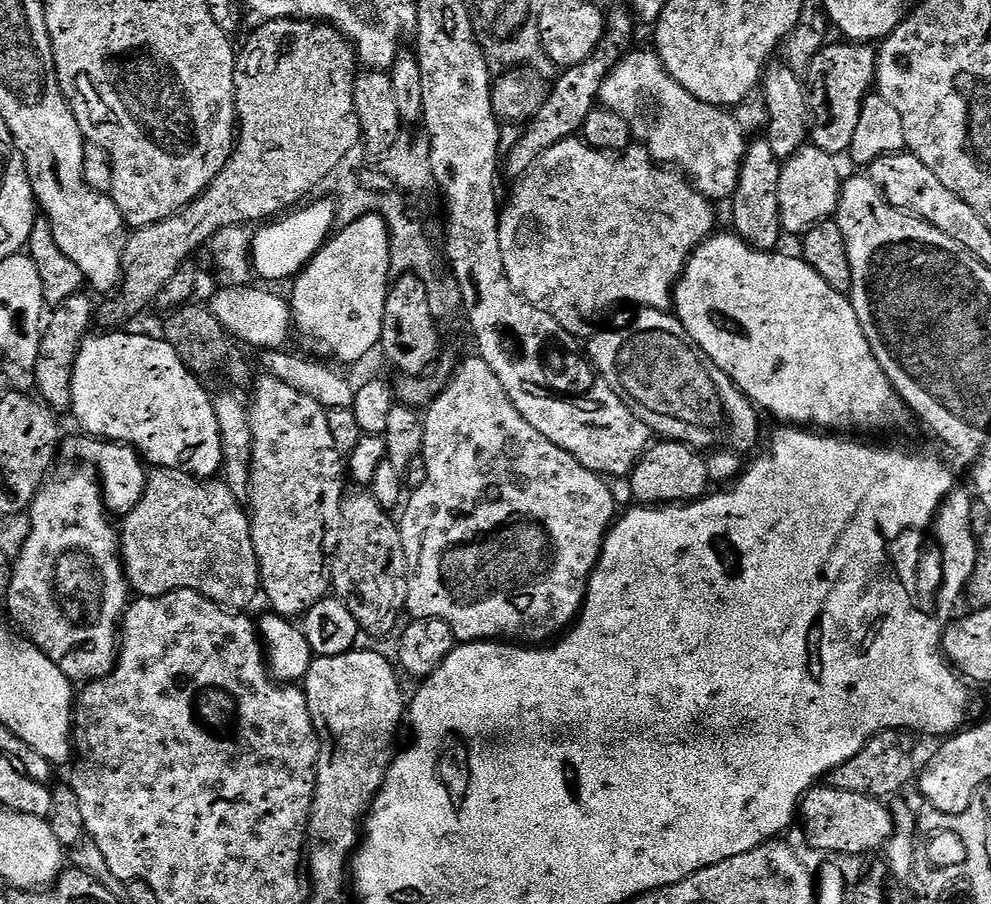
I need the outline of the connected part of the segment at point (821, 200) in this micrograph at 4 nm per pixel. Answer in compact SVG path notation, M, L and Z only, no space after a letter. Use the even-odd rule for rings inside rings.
M816 150L804 153L801 158L799 156L789 159L787 163L780 169L779 180L779 206L781 216L781 227L788 233L802 236L809 229L816 227L817 224L825 223L833 219L839 211L840 193L843 191L843 181L839 176L832 172L830 162L832 162L831 155L821 153Z

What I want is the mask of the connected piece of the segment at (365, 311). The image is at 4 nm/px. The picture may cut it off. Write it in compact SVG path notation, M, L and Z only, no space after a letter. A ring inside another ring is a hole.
M367 214L345 225L295 277L290 307L298 332L313 340L322 355L337 356L344 364L356 364L380 342L382 314L393 279L392 233L380 214Z

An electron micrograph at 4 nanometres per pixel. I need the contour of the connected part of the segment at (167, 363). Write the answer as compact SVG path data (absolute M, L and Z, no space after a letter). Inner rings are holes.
M112 330L104 334L108 336L89 335L80 347L72 375L70 412L85 428L81 429L89 437L135 448L156 470L176 470L180 456L192 456L195 452L219 457L222 449L218 418L214 418L210 392L200 385L201 377L195 376L184 365L174 346L164 338L155 340L152 336L131 336L124 331L128 330Z

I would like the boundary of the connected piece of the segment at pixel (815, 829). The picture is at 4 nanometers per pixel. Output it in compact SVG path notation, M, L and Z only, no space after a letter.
M817 786L804 797L798 809L798 824L804 827L804 836L814 851L829 852L832 856L864 856L879 848L880 851L887 849L888 842L894 835L892 813L887 803L860 794L839 792L831 786Z

